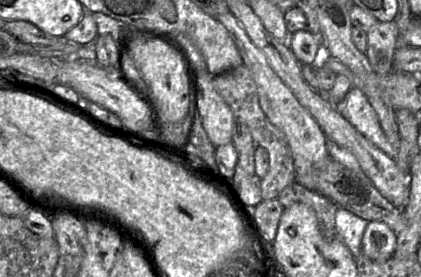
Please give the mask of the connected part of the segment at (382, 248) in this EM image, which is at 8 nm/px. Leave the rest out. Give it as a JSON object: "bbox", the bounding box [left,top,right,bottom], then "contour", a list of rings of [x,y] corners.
{"bbox":[361,221,397,261],"contour":[[[369,221],[361,239],[363,254],[373,261],[385,261],[395,251],[397,233],[383,221]]]}

